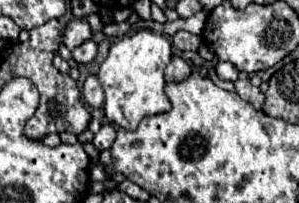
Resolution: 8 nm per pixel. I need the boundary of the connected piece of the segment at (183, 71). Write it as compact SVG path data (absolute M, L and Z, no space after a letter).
M175 55L165 69L165 81L167 83L169 81L183 81L185 77L189 77L189 73L191 73L191 67L187 65L187 61L183 61L179 55Z

